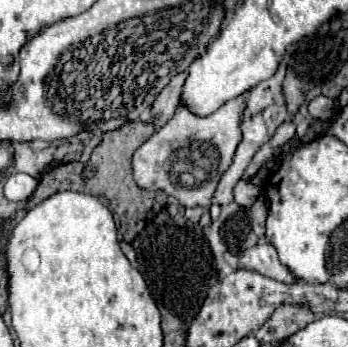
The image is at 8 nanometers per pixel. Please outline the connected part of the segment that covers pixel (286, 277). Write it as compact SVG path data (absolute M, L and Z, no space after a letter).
M270 242L256 244L254 248L244 250L244 254L240 256L238 268L256 270L268 278L274 278L274 280L286 282L286 284L296 282L296 276L278 260L278 252Z

